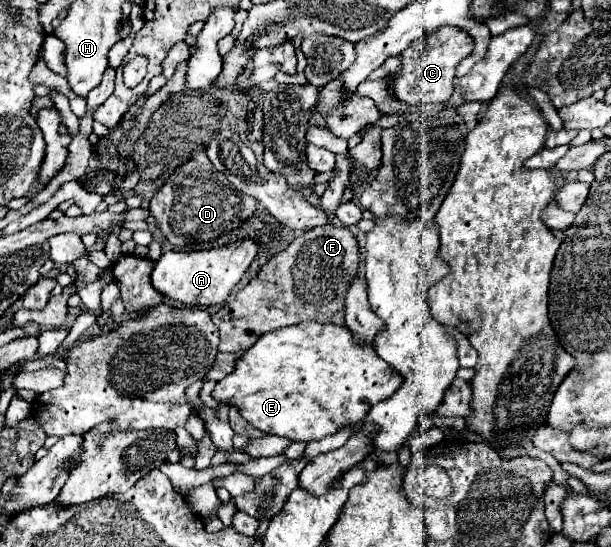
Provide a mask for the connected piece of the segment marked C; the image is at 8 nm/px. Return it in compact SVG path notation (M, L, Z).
M442 26L434 34L420 36L402 54L402 70L394 76L390 88L408 104L432 104L448 102L454 92L456 66L474 50L474 40L456 26Z

